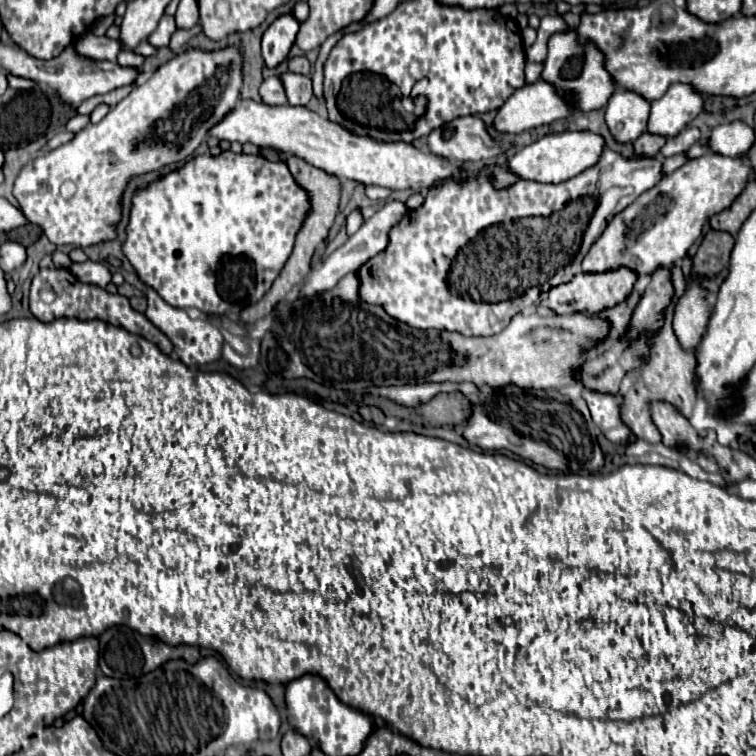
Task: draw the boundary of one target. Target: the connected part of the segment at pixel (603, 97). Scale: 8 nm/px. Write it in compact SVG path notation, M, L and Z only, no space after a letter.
M567 28L549 38L549 56L541 78L557 86L561 94L571 92L573 104L579 110L597 110L607 106L609 96L615 92L615 78L611 78L605 62L607 58L603 58L603 52L595 46L595 42L579 42L575 28Z

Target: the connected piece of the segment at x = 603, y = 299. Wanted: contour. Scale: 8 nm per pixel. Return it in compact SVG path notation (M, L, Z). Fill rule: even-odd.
M621 266L619 270L607 270L603 274L581 272L571 282L553 288L549 292L549 298L541 306L545 306L555 314L573 314L573 312L597 314L605 308L613 308L615 304L627 300L635 288L635 282L637 282L637 274L633 270L627 270L627 266Z

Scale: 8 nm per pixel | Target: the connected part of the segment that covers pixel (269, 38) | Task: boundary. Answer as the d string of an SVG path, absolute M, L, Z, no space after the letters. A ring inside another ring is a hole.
M281 14L263 34L263 58L269 68L281 64L295 42L299 22L293 14Z

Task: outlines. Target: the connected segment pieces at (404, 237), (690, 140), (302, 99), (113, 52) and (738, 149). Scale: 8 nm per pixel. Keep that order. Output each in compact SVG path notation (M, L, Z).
M605 150L599 164L577 174L561 184L541 184L521 180L509 190L493 190L487 176L471 178L465 184L447 182L431 188L419 210L407 212L407 216L391 230L389 246L385 252L371 258L359 270L361 298L371 304L381 304L389 316L411 328L435 328L447 332L459 332L463 336L487 336L487 302L465 300L449 288L447 274L455 260L455 254L471 242L481 230L523 216L549 216L555 210L563 210L567 202L585 196L601 194L603 188L619 186L631 188L633 194L625 196L623 208L627 208L639 194L653 188L663 178L661 158L625 158L619 152Z
M687 126L675 138L667 138L667 142L663 146L663 156L667 158L667 156L675 156L675 154L681 154L681 152L687 152L699 138L701 138L699 128Z
M285 72L285 74L281 74L281 82L285 86L289 104L293 104L293 106L305 106L309 102L309 98L313 96L309 76L295 74L295 72Z
M86 32L83 38L75 42L75 50L81 56L87 56L91 60L109 60L115 62L117 54L123 50L123 44L119 40L111 40L107 36L95 36L93 32Z
M735 120L717 126L709 136L709 146L713 152L723 156L745 156L753 140L755 140L753 128L749 128L741 120Z

